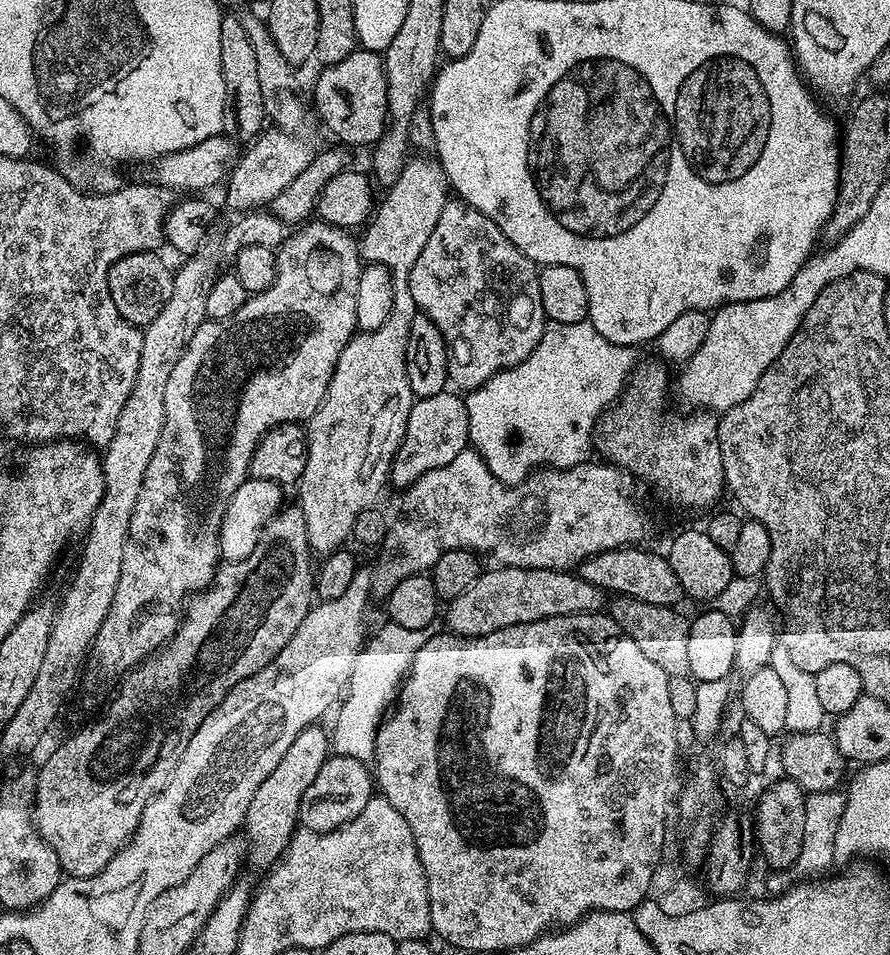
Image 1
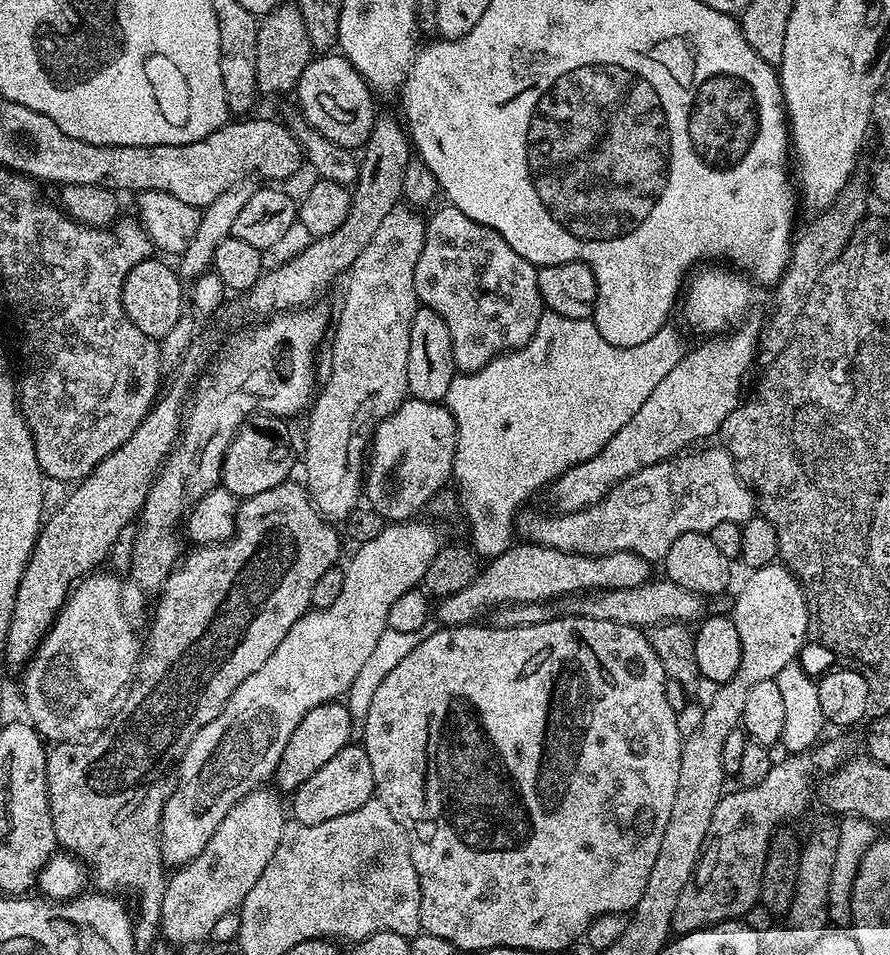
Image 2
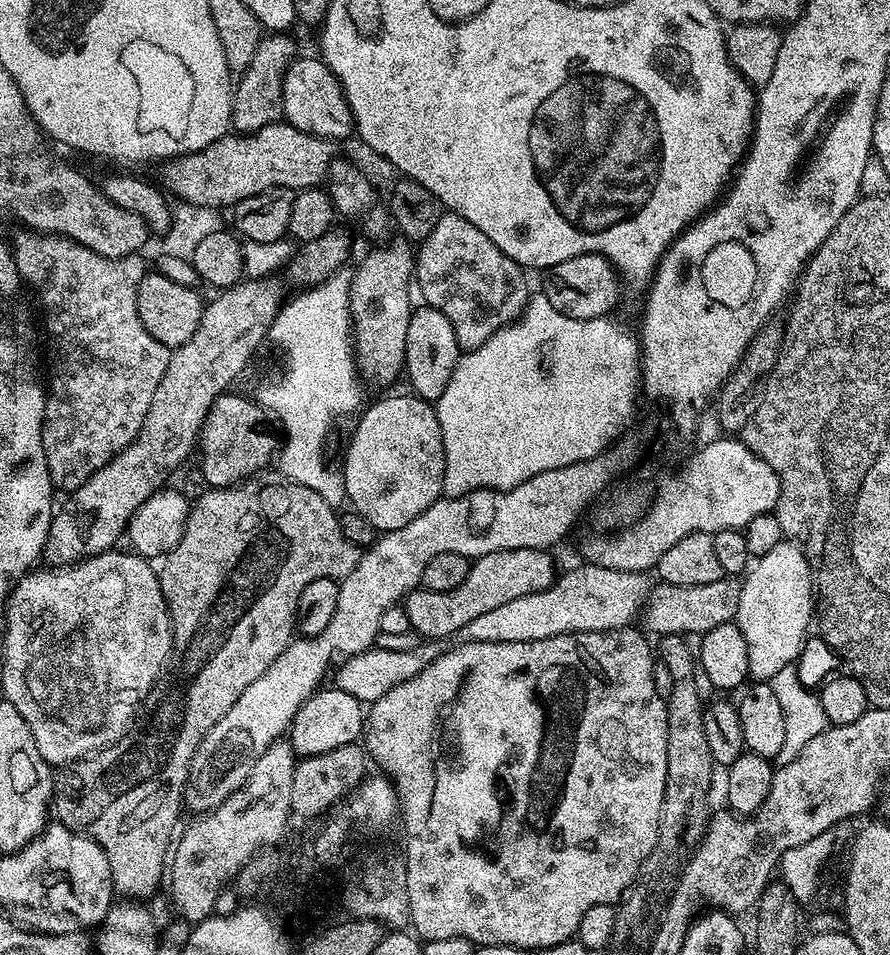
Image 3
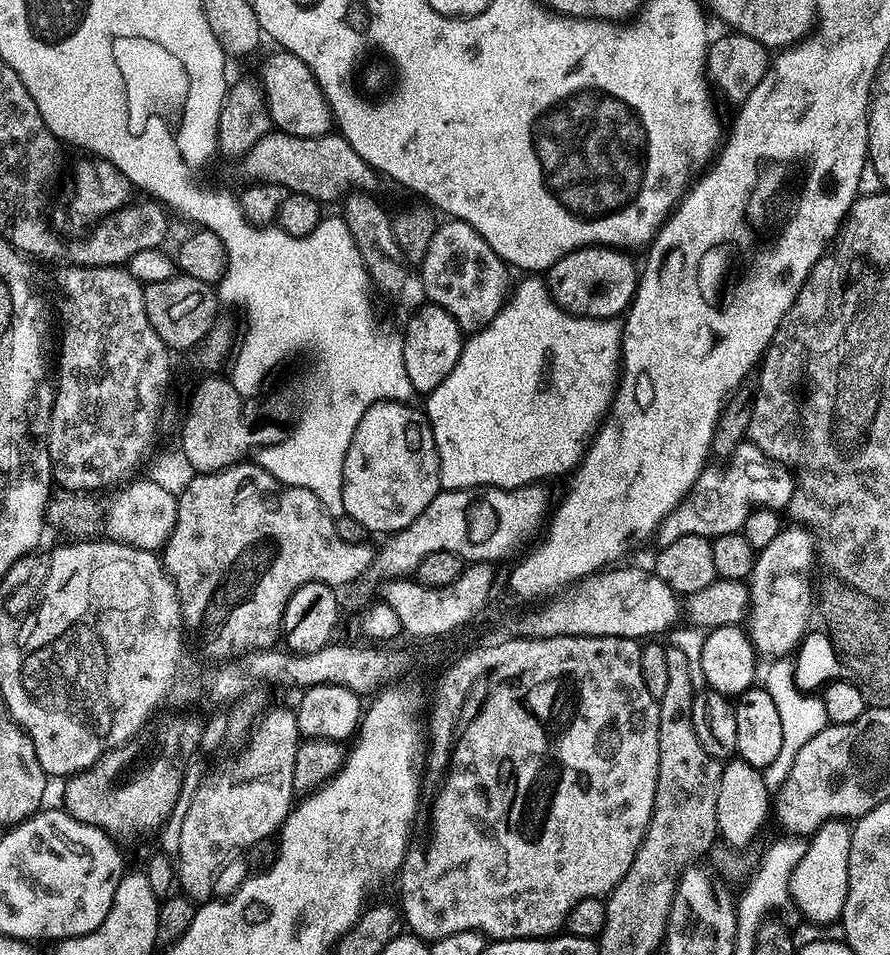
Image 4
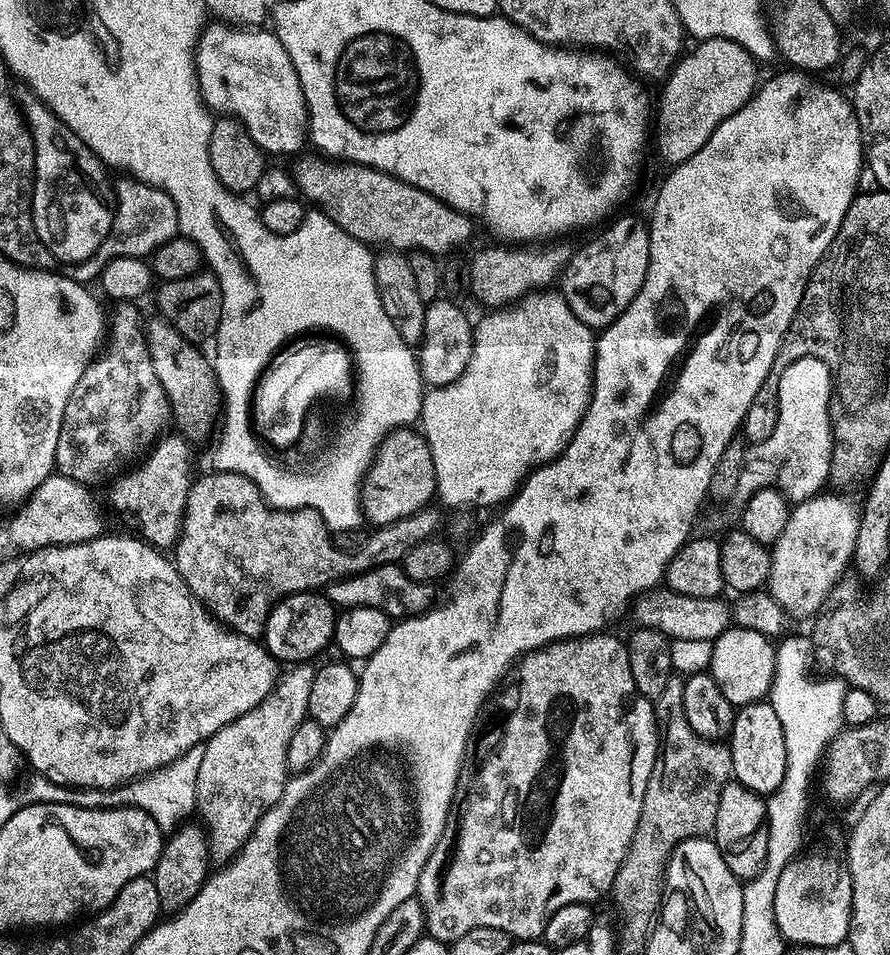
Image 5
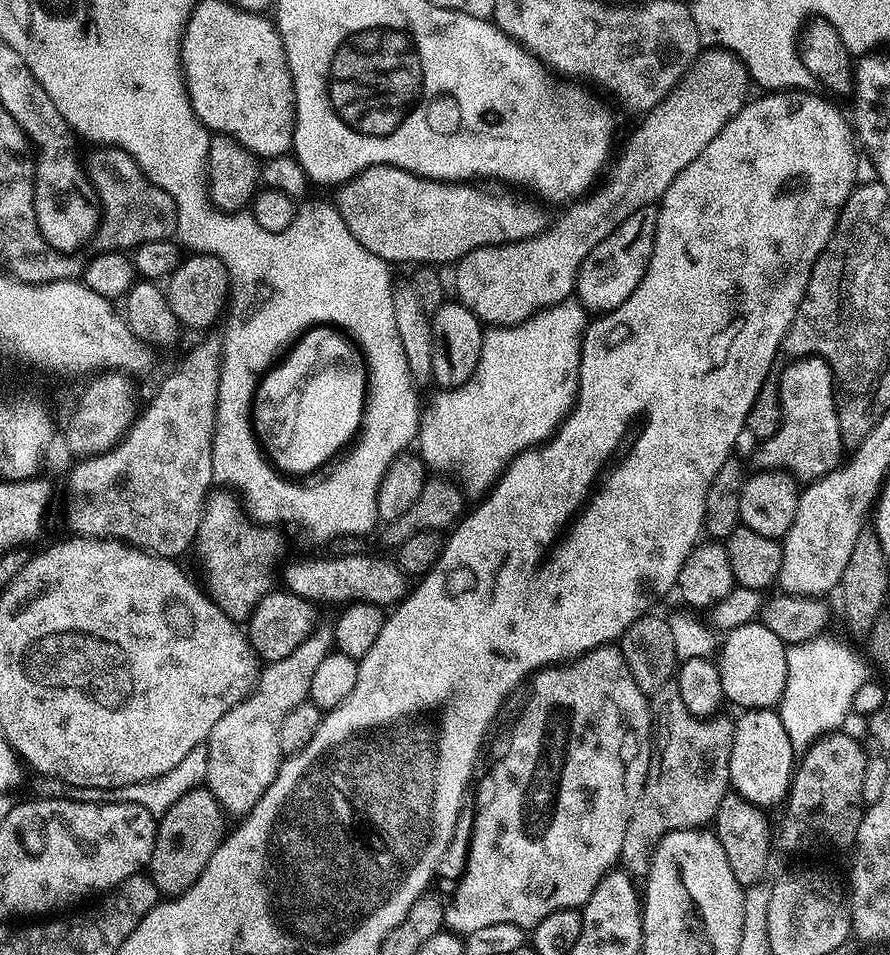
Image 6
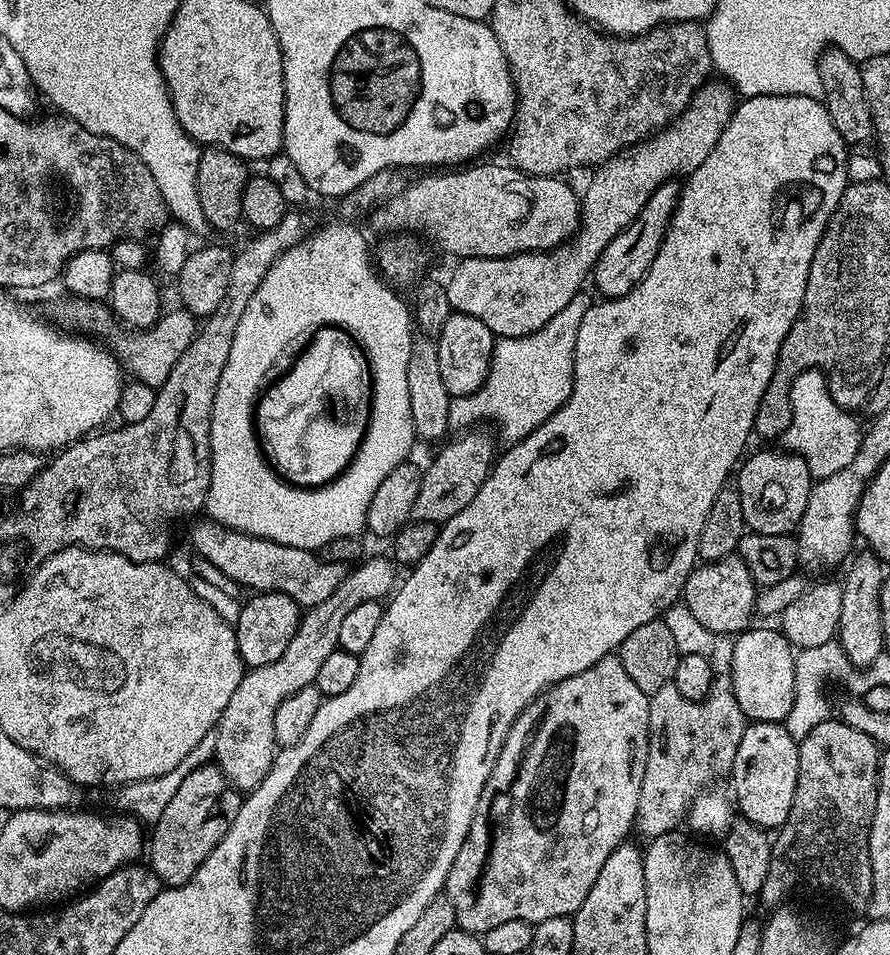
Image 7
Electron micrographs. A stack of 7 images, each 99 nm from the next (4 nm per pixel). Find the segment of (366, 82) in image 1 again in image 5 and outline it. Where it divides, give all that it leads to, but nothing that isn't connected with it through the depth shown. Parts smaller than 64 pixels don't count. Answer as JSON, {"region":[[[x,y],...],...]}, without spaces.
{"region":[[[212,22],[205,27],[204,31],[200,33],[200,42],[196,46],[196,81],[200,84],[200,97],[204,99],[204,103],[208,105],[209,109],[216,114],[227,114],[236,117],[237,120],[243,122],[246,130],[250,134],[250,138],[254,138],[254,142],[262,149],[265,154],[272,152],[276,156],[288,156],[291,152],[299,153],[305,143],[310,140],[310,133],[308,130],[308,107],[306,106],[306,98],[304,91],[300,85],[298,78],[298,70],[294,70],[294,62],[290,62],[290,54],[286,54],[286,46],[282,46],[282,42],[277,38],[275,31],[267,30],[268,32],[260,32],[264,30],[245,30],[240,26],[229,26],[223,22]]]}

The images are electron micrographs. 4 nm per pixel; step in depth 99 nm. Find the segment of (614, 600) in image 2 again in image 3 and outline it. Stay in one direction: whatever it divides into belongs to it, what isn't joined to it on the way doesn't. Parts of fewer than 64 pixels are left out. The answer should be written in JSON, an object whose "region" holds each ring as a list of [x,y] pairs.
{"region":[[[725,578],[718,582],[706,582],[706,586],[674,586],[663,582],[657,585],[657,588],[655,585],[651,589],[642,613],[645,624],[643,627],[649,633],[656,632],[657,637],[703,636],[705,632],[714,630],[714,626],[733,623],[738,614],[741,586],[739,579]]]}

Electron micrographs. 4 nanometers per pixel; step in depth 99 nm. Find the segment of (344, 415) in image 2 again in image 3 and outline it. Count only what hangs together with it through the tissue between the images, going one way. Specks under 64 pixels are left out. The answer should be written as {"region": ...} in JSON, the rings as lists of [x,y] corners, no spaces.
{"region":[[[392,238],[373,248],[376,249],[350,276],[354,351],[356,367],[365,381],[377,380],[380,384],[388,384],[404,371],[406,326],[410,326],[414,311],[408,287],[411,289],[414,284],[416,252],[413,245],[403,238]]]}

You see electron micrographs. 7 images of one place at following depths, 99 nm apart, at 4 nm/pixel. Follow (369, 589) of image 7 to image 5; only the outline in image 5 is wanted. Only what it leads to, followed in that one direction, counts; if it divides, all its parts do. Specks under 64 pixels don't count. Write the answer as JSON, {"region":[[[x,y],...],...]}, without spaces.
{"region":[[[301,662],[277,679],[276,687],[254,710],[246,710],[242,718],[234,718],[205,743],[202,766],[199,767],[196,809],[199,823],[208,839],[208,859],[223,866],[237,852],[252,833],[256,823],[282,798],[290,773],[286,762],[286,748],[294,730],[308,716],[310,686],[314,686],[316,668]]]}

